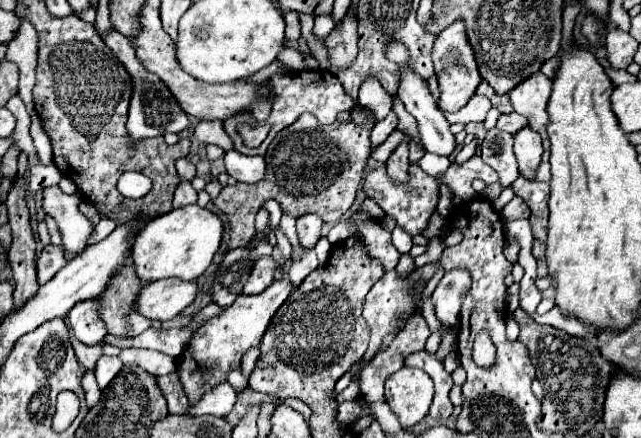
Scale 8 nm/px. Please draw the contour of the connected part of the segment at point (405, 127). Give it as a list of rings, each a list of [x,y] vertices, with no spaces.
[[[394,97],[393,104],[395,105],[393,105],[392,109],[399,120],[397,129],[406,132],[416,143],[420,143],[416,119],[406,111],[404,104],[398,97]]]

